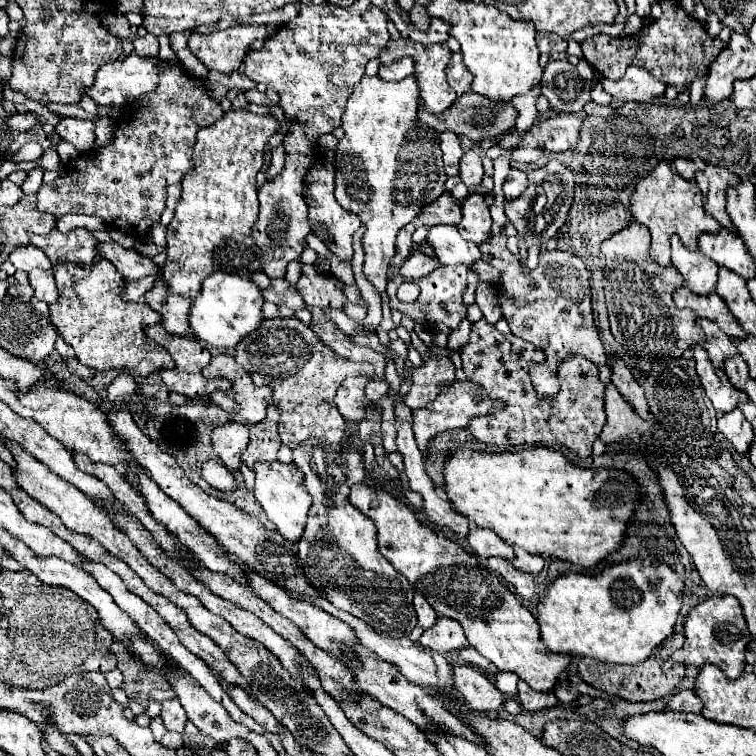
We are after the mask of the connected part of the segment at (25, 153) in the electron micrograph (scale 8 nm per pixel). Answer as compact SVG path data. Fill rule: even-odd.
M27 143L15 157L11 157L11 161L21 163L21 161L35 161L43 155L43 147L39 143Z

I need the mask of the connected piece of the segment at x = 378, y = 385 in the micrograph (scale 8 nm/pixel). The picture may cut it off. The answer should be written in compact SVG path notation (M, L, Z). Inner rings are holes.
M373 381L373 383L367 385L365 393L367 393L367 399L369 401L379 401L387 393L387 389L389 389L387 381Z

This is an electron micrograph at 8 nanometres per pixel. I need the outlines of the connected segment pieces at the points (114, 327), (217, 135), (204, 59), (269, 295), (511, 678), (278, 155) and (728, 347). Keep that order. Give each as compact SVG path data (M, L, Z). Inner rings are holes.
M95 257L91 265L73 265L73 263L57 263L53 269L53 277L57 283L57 291L59 291L59 299L55 303L49 305L49 321L51 325L59 331L59 335L65 339L67 345L71 345L75 349L77 359L91 367L91 369L99 369L99 371L121 371L121 373L135 373L141 377L147 377L151 373L155 373L157 369L171 369L173 367L173 359L167 359L167 353L155 345L149 337L145 337L145 327L159 323L161 317L157 317L157 313L153 309L149 309L149 305L145 303L125 303L121 301L121 291L125 285L123 275L113 267L111 261L103 259L103 257Z
M231 109L197 133L193 169L181 181L183 193L175 217L167 225L167 263L161 273L173 293L193 299L201 291L203 279L215 271L245 279L253 271L261 271L259 247L251 239L251 227L259 213L255 177L263 165L263 147L279 125L271 115L261 117L247 109Z
M237 25L223 31L192 33L189 49L207 69L231 75L241 67L249 45L265 37L267 29L263 25Z
M275 279L267 289L261 291L265 301L271 301L275 305L287 305L289 309L305 309L305 301L297 293L295 287L291 287L285 279Z
M499 673L495 677L495 685L505 697L515 697L517 695L517 681L519 681L519 677L515 673Z
M280 142L272 153L271 165L266 175L267 180L279 175L283 170L284 163L285 149L283 143Z
M699 319L699 325L701 325L701 329L703 329L705 335L707 335L705 351L709 353L711 363L713 363L717 369L723 369L725 361L739 353L737 347L735 347L735 343L733 343L725 333L721 333L721 329L717 329L717 325L713 325L713 323L705 321L705 319Z

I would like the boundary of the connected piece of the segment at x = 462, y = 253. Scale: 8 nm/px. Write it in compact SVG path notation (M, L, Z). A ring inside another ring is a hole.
M453 225L429 227L425 241L433 245L433 253L443 265L471 265L481 257L479 247L473 241L465 241Z

